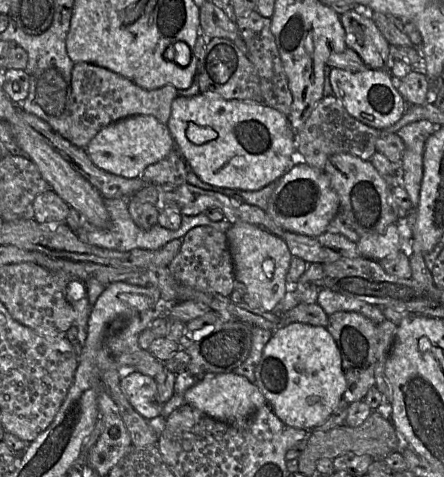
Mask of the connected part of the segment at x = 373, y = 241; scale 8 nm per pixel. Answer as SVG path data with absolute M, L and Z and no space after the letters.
M397 223L386 228L381 234L364 234L356 243L364 258L380 261L392 253L402 251L402 237Z

